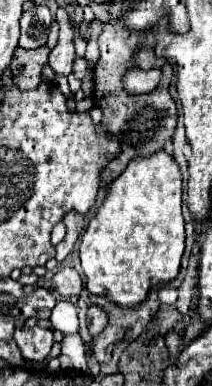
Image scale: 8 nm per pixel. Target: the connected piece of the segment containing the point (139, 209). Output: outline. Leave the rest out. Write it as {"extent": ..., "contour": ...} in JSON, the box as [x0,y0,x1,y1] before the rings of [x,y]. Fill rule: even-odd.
{"extent":[80,149,182,307],"contour":[[[164,149],[148,157],[134,157],[110,183],[104,203],[82,235],[80,261],[86,275],[86,289],[108,297],[116,305],[134,307],[148,297],[152,285],[176,279],[182,253],[182,173],[178,163]]]}

